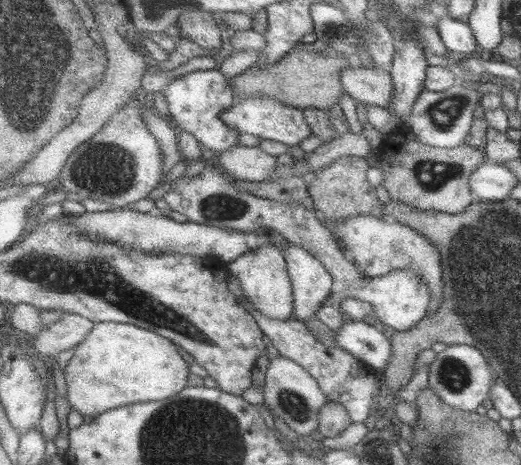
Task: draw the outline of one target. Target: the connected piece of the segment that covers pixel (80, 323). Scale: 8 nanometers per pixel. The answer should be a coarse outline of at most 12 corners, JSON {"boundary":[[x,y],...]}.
{"boundary":[[66,313],[35,337],[35,353],[58,359],[94,331],[87,317]]}

